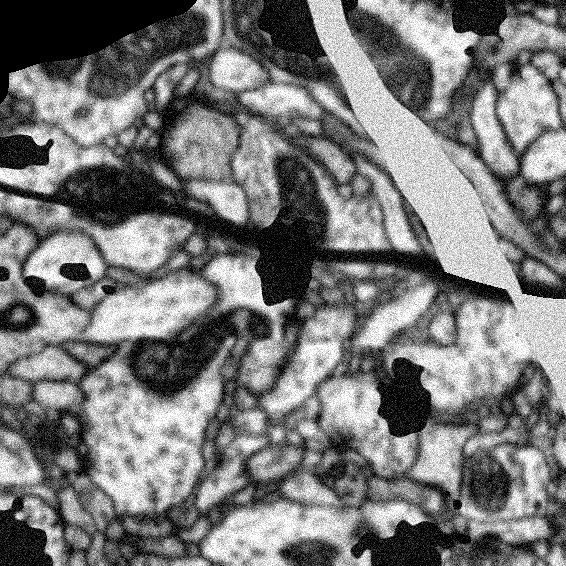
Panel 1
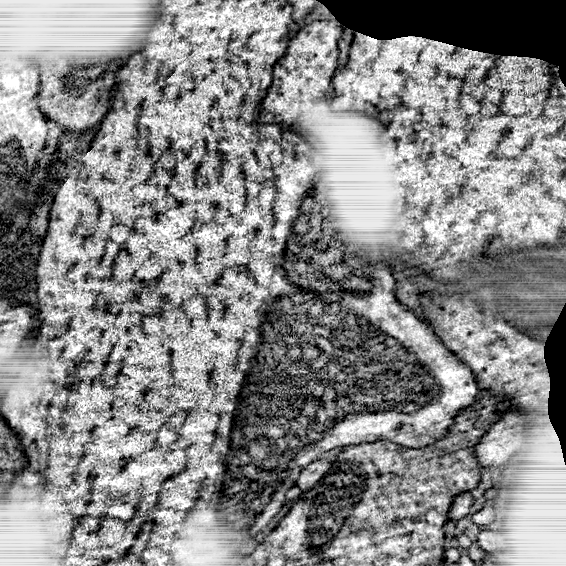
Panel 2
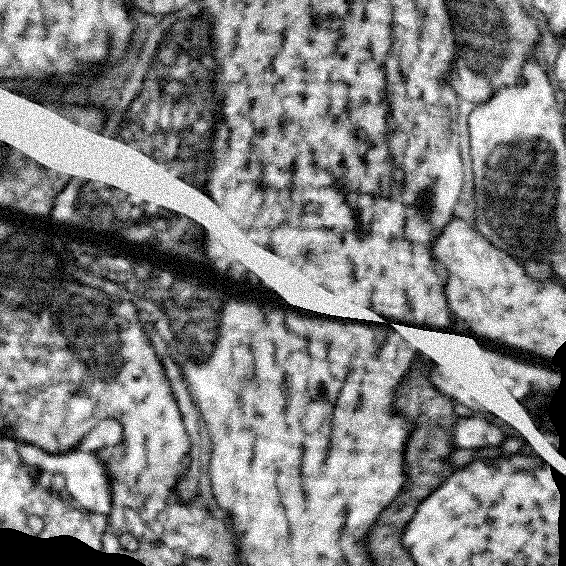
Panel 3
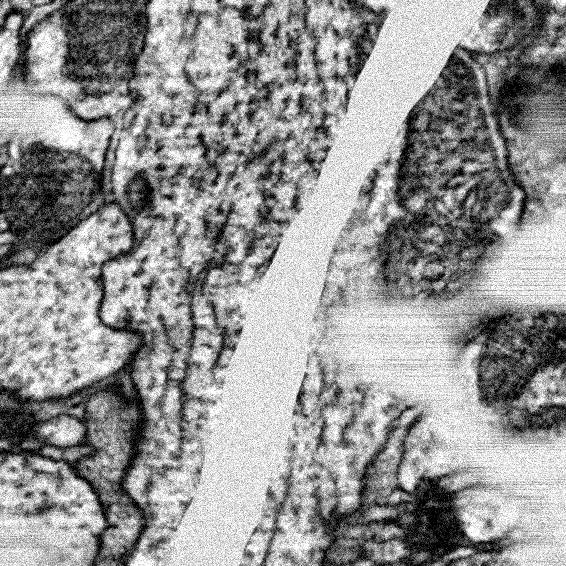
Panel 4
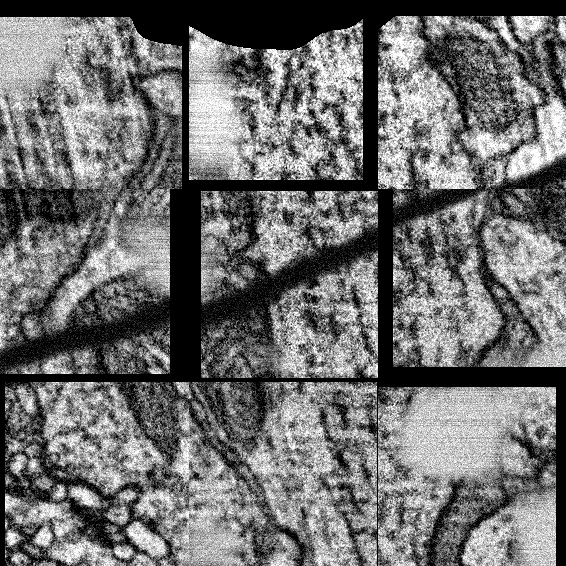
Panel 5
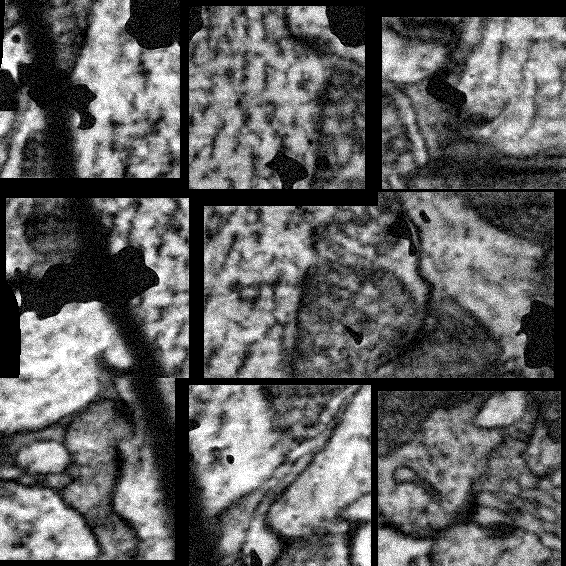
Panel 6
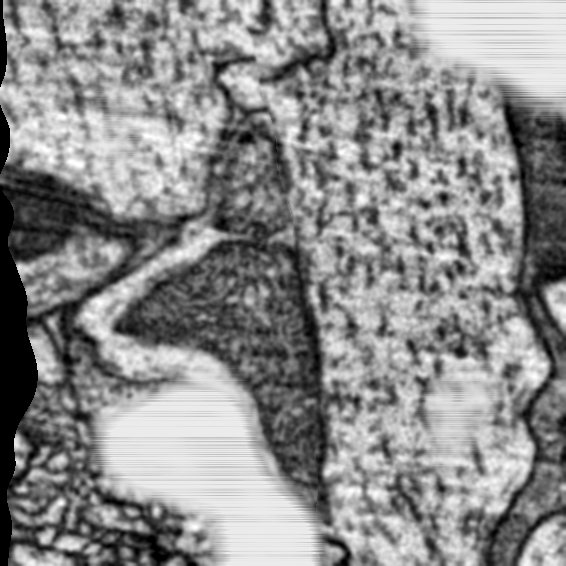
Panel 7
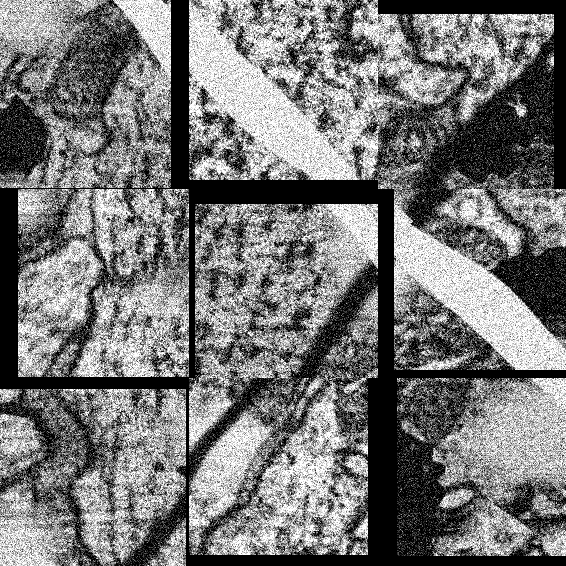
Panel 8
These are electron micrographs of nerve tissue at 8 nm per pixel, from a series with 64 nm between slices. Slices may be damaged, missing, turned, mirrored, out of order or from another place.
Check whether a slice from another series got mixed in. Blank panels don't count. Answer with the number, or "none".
1

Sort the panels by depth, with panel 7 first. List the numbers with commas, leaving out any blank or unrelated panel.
7, 2, 5, 8, 3, 6, 4

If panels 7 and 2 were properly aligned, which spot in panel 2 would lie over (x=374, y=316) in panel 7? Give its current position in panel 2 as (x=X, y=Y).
(x=180, y=381)

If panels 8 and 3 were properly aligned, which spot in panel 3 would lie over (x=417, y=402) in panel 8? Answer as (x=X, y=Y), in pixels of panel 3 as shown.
(x=110, y=325)

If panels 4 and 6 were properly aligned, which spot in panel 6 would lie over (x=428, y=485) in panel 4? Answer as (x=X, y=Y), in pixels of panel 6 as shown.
(x=307, y=520)

